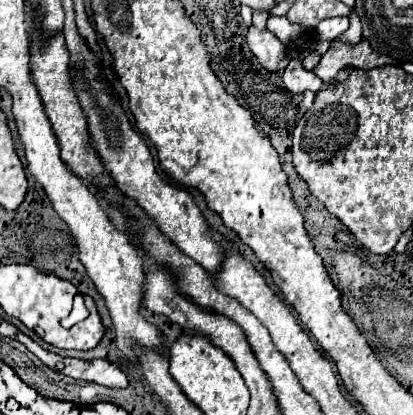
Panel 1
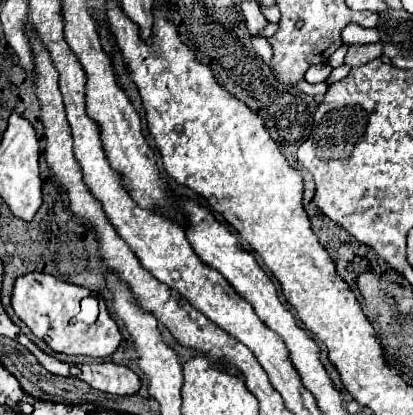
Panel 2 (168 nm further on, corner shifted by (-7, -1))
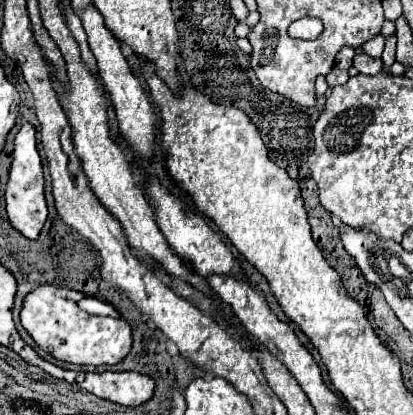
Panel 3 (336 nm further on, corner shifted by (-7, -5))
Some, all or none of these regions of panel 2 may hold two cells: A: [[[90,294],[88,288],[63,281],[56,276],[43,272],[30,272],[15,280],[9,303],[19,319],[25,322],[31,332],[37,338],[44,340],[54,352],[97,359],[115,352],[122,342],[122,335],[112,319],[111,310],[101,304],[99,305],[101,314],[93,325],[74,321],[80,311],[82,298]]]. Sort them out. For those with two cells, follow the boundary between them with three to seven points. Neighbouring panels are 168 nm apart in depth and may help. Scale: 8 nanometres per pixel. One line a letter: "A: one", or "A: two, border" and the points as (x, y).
A: one

